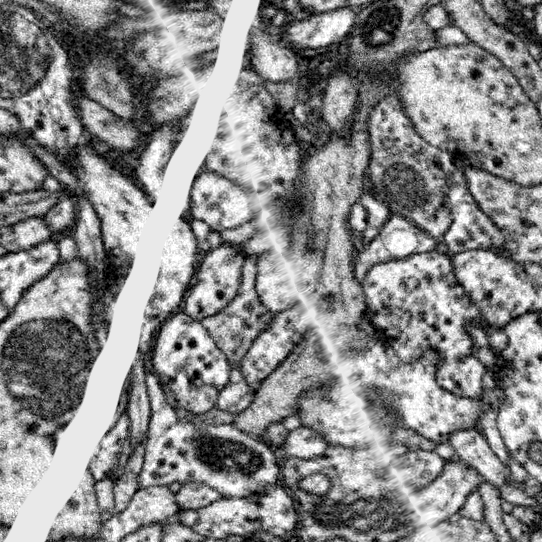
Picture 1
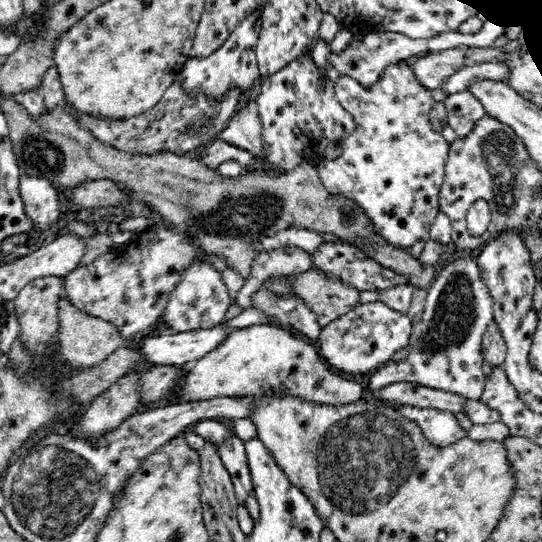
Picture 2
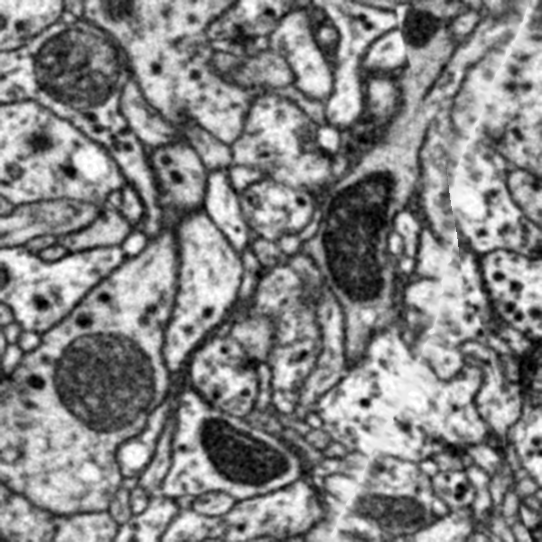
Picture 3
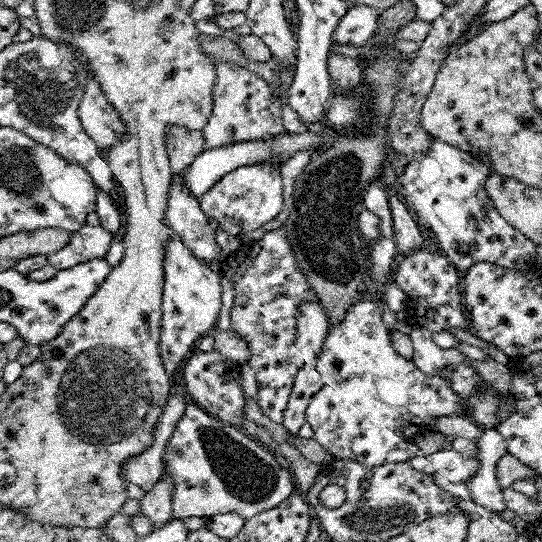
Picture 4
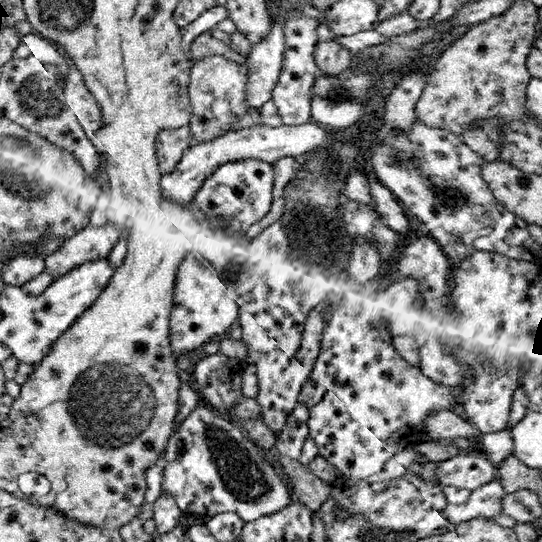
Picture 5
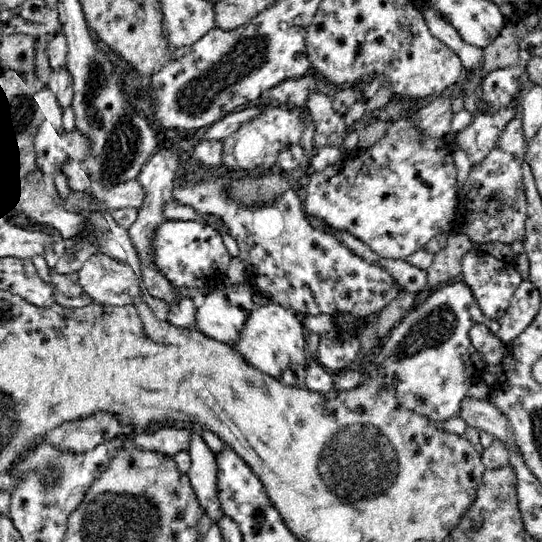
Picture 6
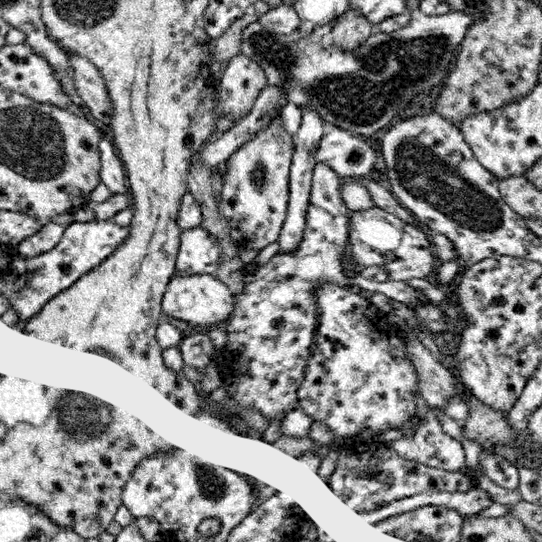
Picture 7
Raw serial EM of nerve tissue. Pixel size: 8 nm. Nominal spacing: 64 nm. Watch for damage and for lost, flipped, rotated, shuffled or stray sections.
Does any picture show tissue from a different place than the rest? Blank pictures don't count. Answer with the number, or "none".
none

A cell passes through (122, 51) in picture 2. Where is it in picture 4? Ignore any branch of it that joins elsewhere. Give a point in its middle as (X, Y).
(483, 98)

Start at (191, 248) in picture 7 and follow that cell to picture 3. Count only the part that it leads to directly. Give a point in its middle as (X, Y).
(221, 203)

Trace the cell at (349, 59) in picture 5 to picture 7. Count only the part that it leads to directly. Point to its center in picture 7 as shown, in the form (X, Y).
(352, 30)

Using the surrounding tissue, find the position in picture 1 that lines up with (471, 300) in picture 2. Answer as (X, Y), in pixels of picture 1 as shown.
(232, 472)

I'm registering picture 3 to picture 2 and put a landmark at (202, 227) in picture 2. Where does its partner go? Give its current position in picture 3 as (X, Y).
(336, 213)

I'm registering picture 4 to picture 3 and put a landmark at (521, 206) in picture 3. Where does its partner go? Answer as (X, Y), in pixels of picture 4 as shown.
(502, 214)

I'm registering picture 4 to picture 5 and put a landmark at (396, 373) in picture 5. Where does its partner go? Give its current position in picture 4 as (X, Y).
(392, 369)

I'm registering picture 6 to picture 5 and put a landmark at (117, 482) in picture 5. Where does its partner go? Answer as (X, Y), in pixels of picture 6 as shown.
(439, 463)

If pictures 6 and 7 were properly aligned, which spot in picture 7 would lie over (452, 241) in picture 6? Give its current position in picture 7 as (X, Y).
(325, 447)

